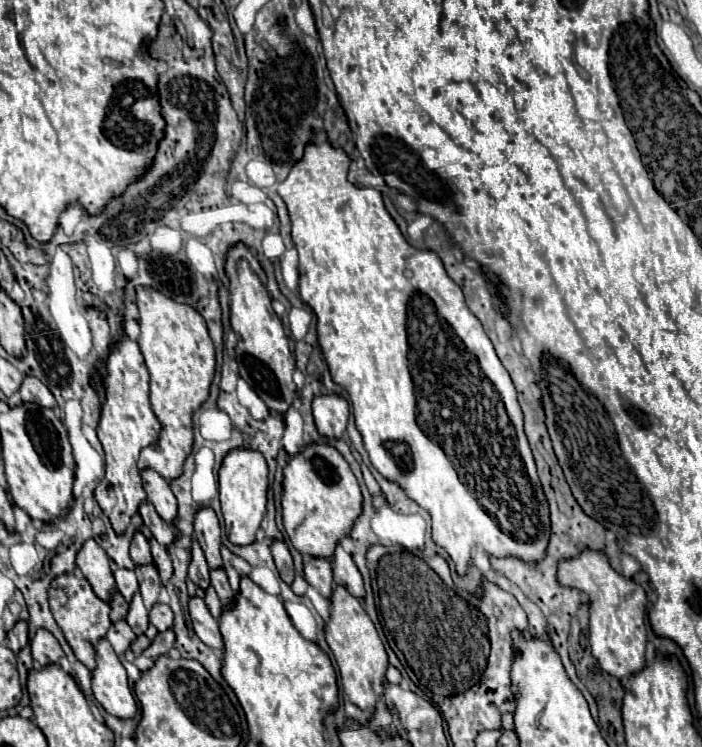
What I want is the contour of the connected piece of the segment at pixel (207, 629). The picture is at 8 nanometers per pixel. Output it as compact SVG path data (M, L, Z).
M199 596L189 600L189 616L193 622L195 634L213 650L223 652L225 644L223 644L223 636L219 632L219 622L209 614L209 608L205 606L205 602Z

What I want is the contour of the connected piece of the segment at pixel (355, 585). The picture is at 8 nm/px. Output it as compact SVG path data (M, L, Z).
M337 546L337 550L335 550L333 576L335 576L335 584L343 586L351 596L355 596L355 598L363 598L365 596L361 572L357 570L353 558L343 550L343 546Z

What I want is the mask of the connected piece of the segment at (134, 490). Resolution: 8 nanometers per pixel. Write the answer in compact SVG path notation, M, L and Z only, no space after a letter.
M125 338L115 344L107 358L107 374L105 374L105 406L101 412L101 420L97 426L99 440L105 450L105 480L95 488L95 500L103 514L109 518L115 534L123 534L131 522L131 516L137 514L139 504L147 500L147 494L141 484L137 460L141 448L155 444L159 440L161 422L151 410L149 402L149 372L137 342Z

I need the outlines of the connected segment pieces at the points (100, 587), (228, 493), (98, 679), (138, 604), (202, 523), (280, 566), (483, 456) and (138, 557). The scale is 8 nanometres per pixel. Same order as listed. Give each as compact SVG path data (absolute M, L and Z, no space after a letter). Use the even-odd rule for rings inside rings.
M87 540L83 548L77 554L77 566L83 572L83 576L89 580L93 592L109 602L115 594L115 578L111 572L111 560L105 556L105 550L95 542Z
M237 448L231 450L219 470L219 492L221 492L221 512L225 516L225 532L231 544L249 546L257 540L257 532L267 512L267 462L257 450Z
M107 640L99 642L97 668L93 670L95 700L117 718L135 718L137 702L127 682L127 672Z
M139 592L133 596L133 602L129 604L129 614L127 614L125 620L127 620L127 624L131 626L131 630L133 630L137 636L145 634L145 630L147 630L147 626L149 626L149 612L147 612L147 608L143 606L143 600L141 600L141 594L139 594Z
M203 508L195 516L195 536L205 552L205 558L211 568L223 568L223 560L219 554L221 548L221 528L215 512L211 508Z
M273 542L271 544L271 552L273 552L273 560L277 564L277 570L279 570L279 576L285 584L291 584L293 582L293 576L295 576L295 570L293 570L293 558L285 546L285 542Z
M329 142L309 144L309 148L305 148L305 160L301 160L301 164L297 164L297 168L293 168L289 172L287 180L279 184L277 192L285 200L285 204L289 208L291 224L293 224L291 237L295 242L297 252L299 252L299 274L301 274L299 294L301 294L301 300L317 316L319 346L323 350L323 356L329 366L333 382L343 386L351 398L355 424L363 436L363 444L369 454L369 460L385 480L399 484L399 488L405 492L407 498L415 500L423 510L429 512L431 538L455 562L455 570L459 576L467 574L467 568L471 564L471 554L477 546L481 546L481 550L489 558L517 558L517 560L523 560L529 564L539 562L545 558L545 550L549 544L549 528L551 528L549 504L545 500L543 486L537 476L537 464L533 460L527 436L523 432L523 412L517 402L517 392L515 392L515 386L509 378L509 372L503 368L501 360L497 358L493 344L487 338L481 322L467 308L461 288L447 276L439 256L431 250L421 252L421 250L413 248L403 238L395 220L385 210L381 192L375 188L361 188L361 186L347 182L347 168L349 168L349 156L341 148L333 148Z
M135 532L133 536L133 542L131 542L131 558L137 566L143 566L143 564L153 564L153 558L151 558L151 546L147 542L147 538L141 534L141 532Z

